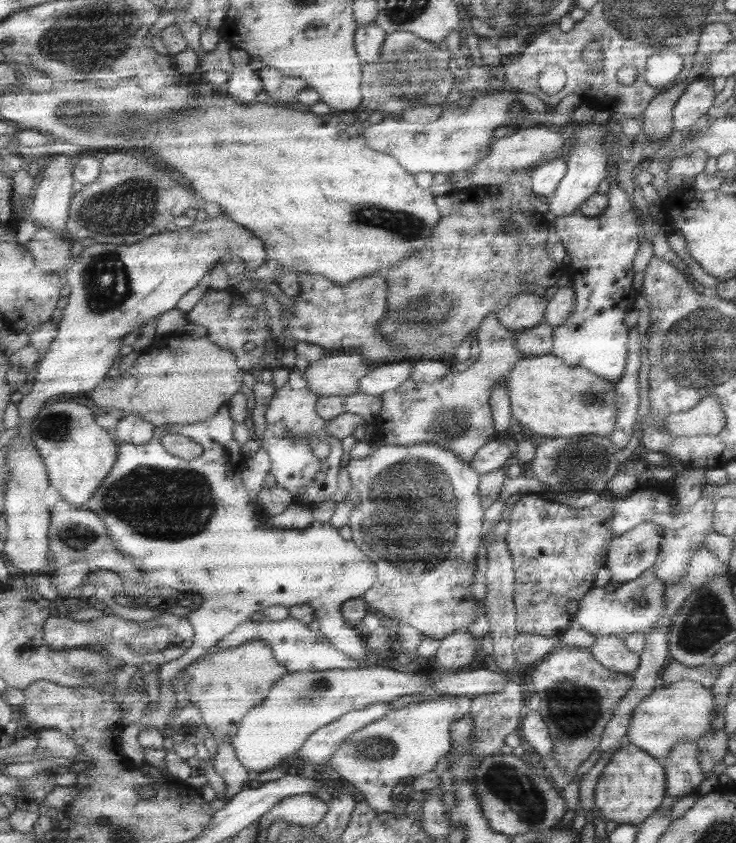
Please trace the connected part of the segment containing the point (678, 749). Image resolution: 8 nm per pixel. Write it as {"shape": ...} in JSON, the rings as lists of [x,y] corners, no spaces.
{"shape":[[[681,742],[672,747],[665,756],[666,795],[674,801],[682,801],[686,796],[704,787],[705,773],[700,768],[696,742]]]}

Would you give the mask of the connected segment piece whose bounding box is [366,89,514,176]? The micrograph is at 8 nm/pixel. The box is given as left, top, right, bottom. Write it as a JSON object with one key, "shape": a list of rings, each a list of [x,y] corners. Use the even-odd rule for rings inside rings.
{"shape":[[[485,91],[484,96],[473,96],[468,109],[447,108],[436,122],[412,123],[402,117],[389,116],[367,128],[367,140],[374,150],[399,158],[411,174],[422,172],[452,176],[457,172],[470,172],[490,153],[490,134],[508,118],[514,92]]]}

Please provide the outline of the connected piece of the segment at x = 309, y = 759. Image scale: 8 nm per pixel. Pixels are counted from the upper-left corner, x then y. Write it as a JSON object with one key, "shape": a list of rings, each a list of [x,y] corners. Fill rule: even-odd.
{"shape":[[[378,703],[370,708],[342,716],[336,722],[328,724],[325,728],[320,728],[316,734],[310,737],[299,750],[298,757],[305,764],[311,764],[318,769],[330,760],[331,756],[334,756],[346,738],[382,719],[390,713],[391,708],[391,703]]]}

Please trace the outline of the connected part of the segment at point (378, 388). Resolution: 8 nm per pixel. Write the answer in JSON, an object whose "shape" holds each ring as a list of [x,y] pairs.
{"shape":[[[400,359],[377,365],[361,382],[361,392],[372,396],[384,396],[388,391],[400,388],[413,378],[413,361]]]}

